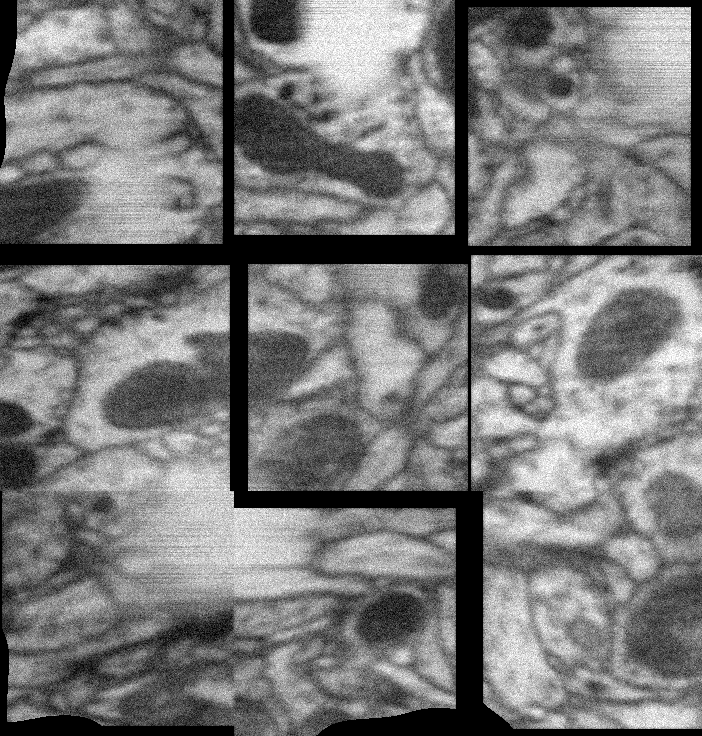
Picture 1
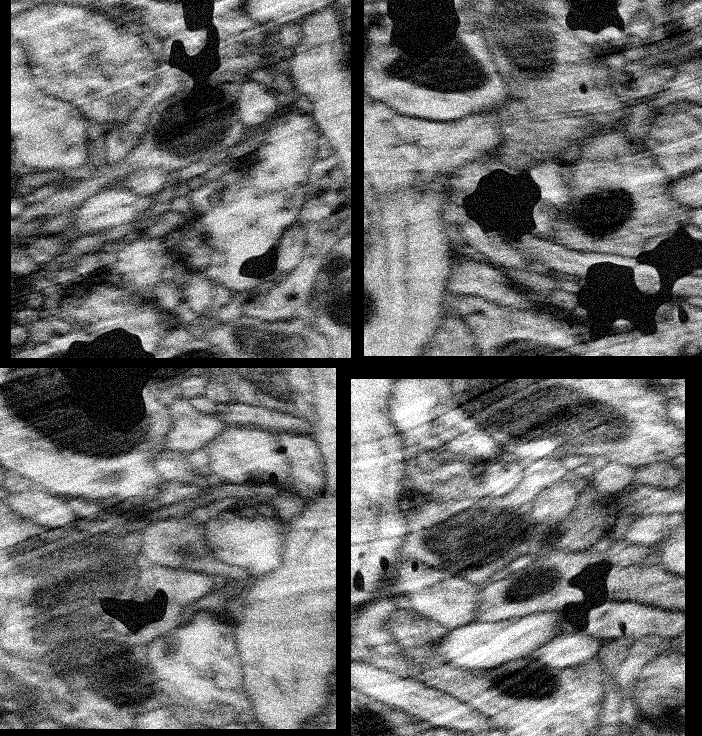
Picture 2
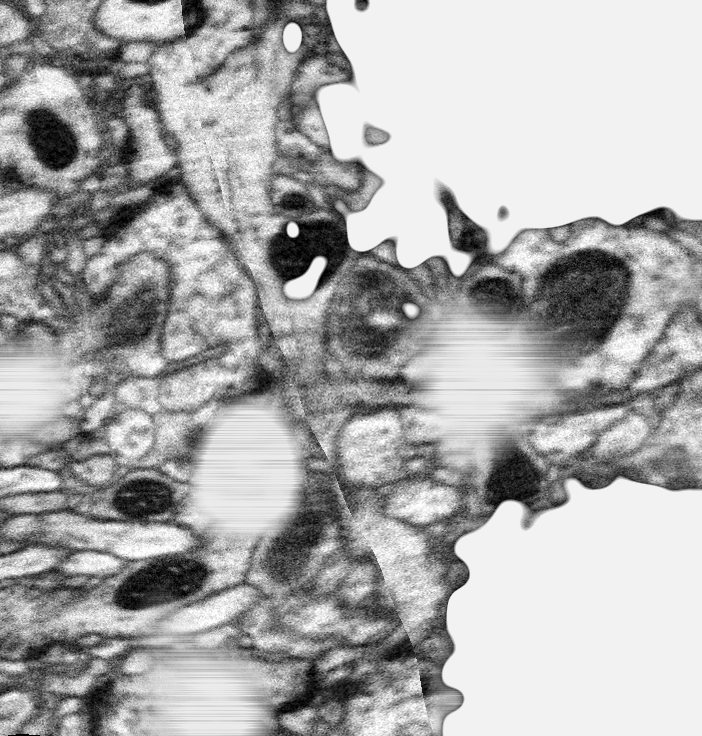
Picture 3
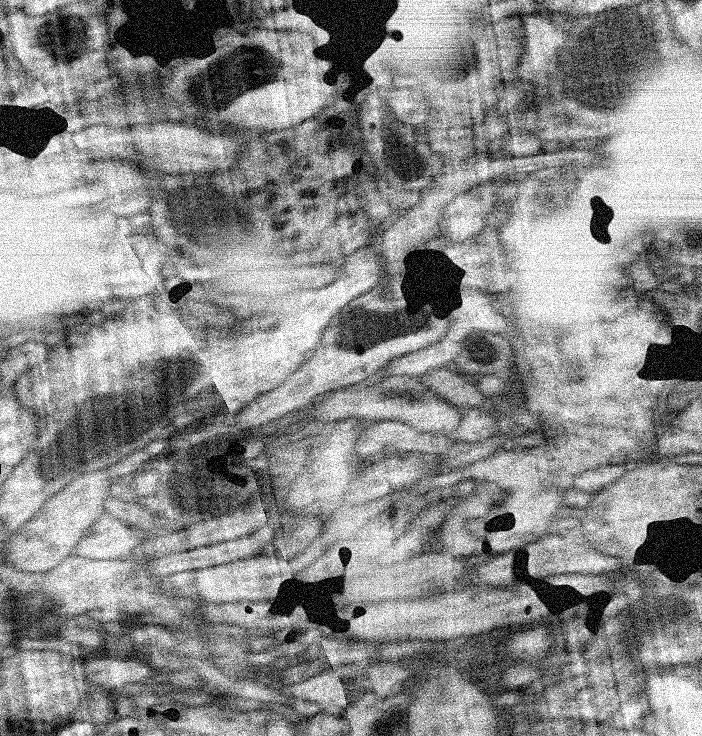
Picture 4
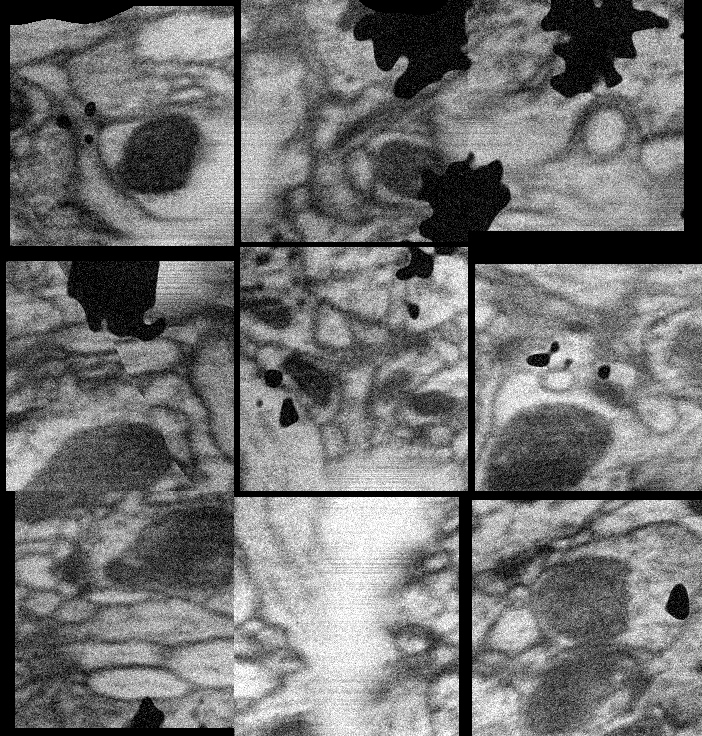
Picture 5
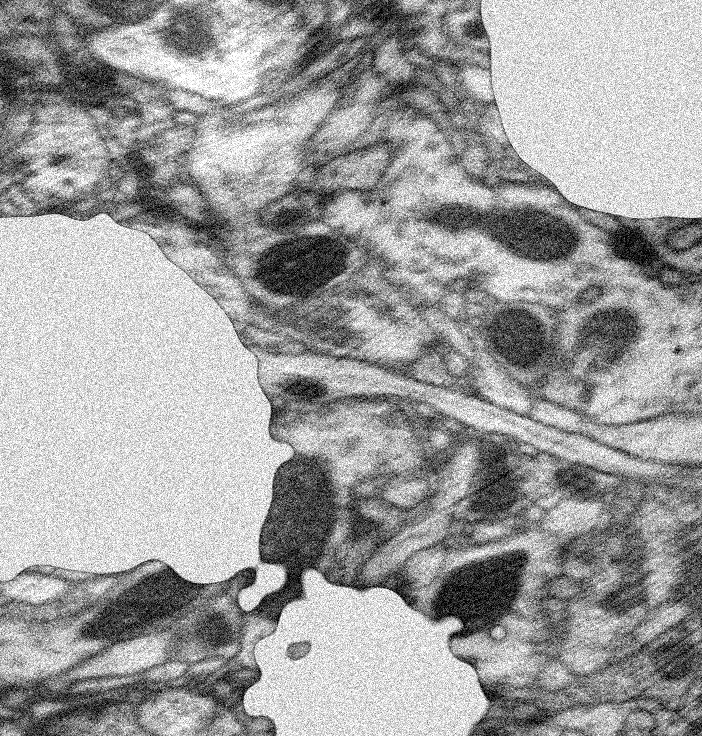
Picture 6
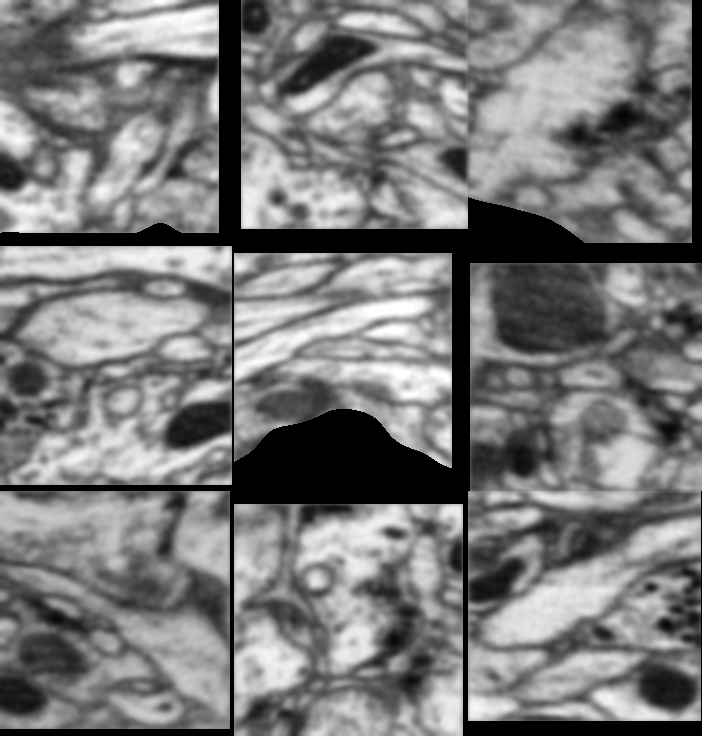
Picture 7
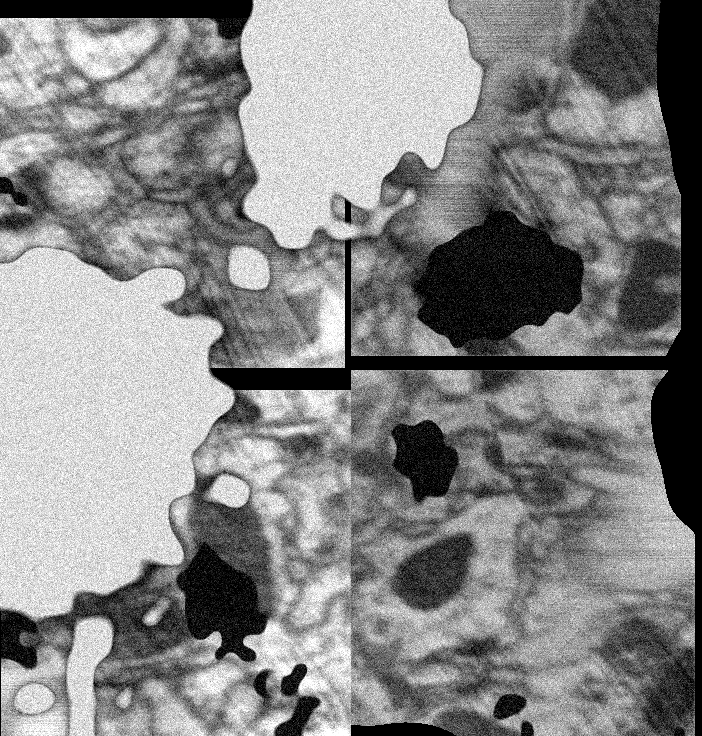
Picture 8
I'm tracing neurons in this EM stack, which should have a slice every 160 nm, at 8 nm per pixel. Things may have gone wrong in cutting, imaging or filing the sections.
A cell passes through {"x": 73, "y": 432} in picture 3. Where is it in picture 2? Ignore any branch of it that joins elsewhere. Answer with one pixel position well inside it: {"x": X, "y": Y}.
{"x": 663, "y": 475}

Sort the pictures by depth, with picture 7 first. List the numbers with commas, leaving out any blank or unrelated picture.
7, 4, 1, 5, 2, 3, 6, 8

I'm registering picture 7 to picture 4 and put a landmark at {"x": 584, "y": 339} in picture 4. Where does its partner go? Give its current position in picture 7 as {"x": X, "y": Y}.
{"x": 371, "y": 547}

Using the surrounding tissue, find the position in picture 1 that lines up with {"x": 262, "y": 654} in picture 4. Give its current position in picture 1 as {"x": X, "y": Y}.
{"x": 313, "y": 616}

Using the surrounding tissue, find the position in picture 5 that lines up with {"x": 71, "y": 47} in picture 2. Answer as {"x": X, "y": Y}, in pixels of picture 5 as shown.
{"x": 502, "y": 57}

